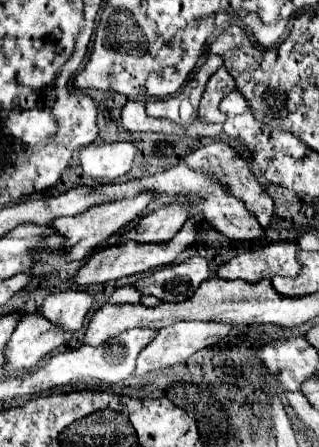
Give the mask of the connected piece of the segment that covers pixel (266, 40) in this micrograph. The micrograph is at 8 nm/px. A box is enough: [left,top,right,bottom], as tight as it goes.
[254,20,287,47]

